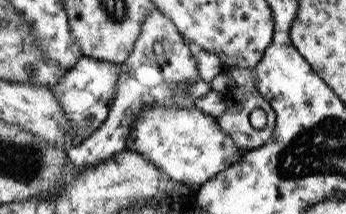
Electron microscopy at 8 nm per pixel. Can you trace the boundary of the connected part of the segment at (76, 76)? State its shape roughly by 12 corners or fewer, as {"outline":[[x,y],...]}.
{"outline":[[81,57],[54,96],[79,147],[117,93],[117,63]]}

